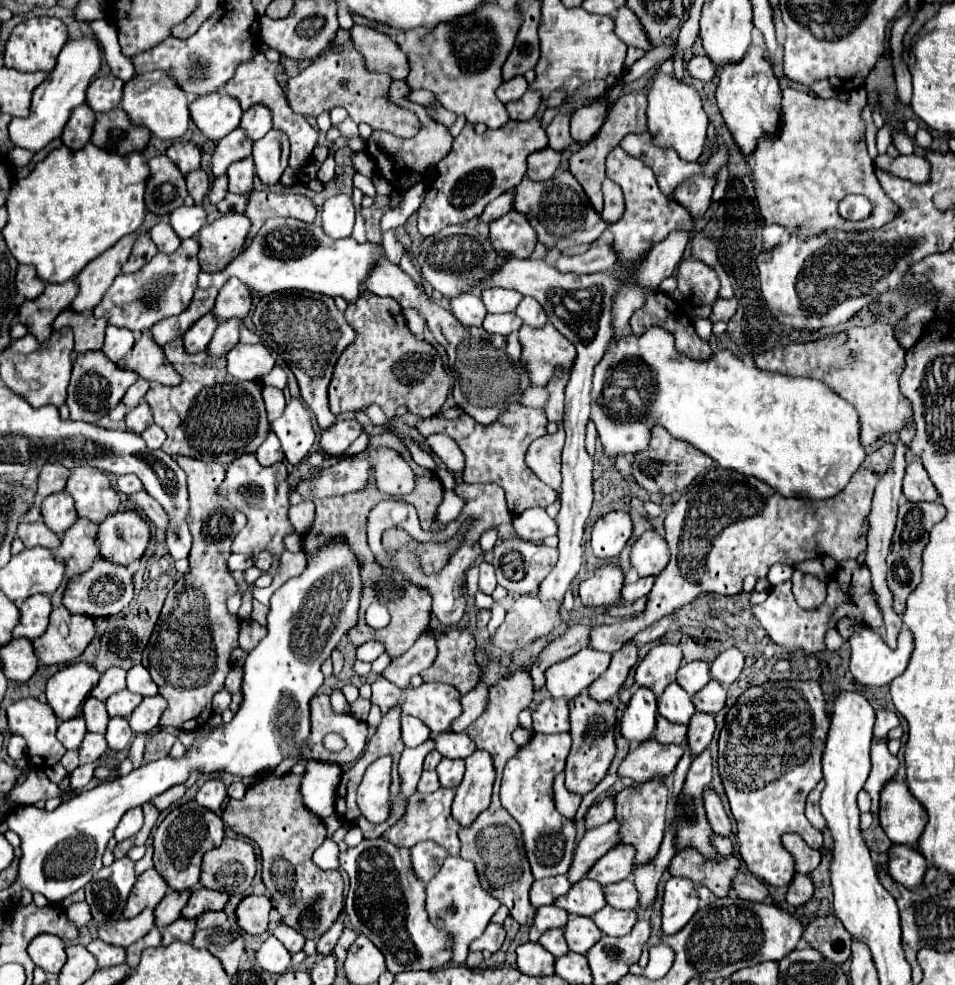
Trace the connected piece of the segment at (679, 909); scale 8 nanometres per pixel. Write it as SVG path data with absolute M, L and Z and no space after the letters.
M670 877L664 887L664 905L662 905L662 931L678 933L686 921L698 909L696 885L684 877Z

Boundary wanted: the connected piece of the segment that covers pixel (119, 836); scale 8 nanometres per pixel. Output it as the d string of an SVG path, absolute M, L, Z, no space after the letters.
M130 809L130 813L126 813L116 829L116 841L122 841L122 839L130 839L134 837L140 829L142 829L142 823L144 823L144 815L142 815L142 809Z

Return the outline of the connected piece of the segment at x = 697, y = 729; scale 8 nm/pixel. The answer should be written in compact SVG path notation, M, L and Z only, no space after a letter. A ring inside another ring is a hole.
M694 713L690 723L688 723L688 735L686 735L686 745L692 753L692 757L700 755L708 743L712 741L716 723L714 723L714 715L710 713Z

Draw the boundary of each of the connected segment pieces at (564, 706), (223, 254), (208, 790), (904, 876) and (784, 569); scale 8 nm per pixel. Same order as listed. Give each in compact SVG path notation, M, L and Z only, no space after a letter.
M548 697L534 709L532 719L534 719L534 731L538 731L538 733L564 733L564 731L570 731L568 701Z
M222 215L210 225L204 225L196 239L200 245L198 263L202 271L222 271L244 247L250 221L244 215Z
M218 779L204 783L196 793L196 803L210 809L210 811L220 811L224 799L226 799L226 787Z
M892 845L890 847L890 861L888 873L894 881L904 885L906 889L918 889L924 881L926 861L920 851L906 845Z
M774 565L772 569L770 569L770 573L768 573L768 581L770 581L770 585L774 587L774 585L780 585L780 583L784 583L784 581L788 581L790 577L792 577L792 567L788 567L788 565Z

